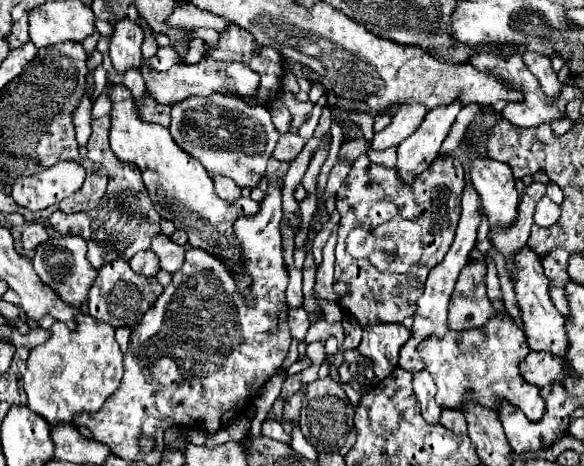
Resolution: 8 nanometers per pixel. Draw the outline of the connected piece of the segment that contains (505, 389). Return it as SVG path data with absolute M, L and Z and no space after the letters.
M506 309L502 313L494 313L484 327L448 331L444 337L432 335L420 343L418 353L438 387L436 403L440 403L440 407L462 409L466 391L474 391L474 397L484 407L496 409L500 399L508 399L512 405L522 409L528 419L538 421L542 417L540 389L528 383L518 371L520 359L524 359L530 349L528 343L524 343L524 333Z

